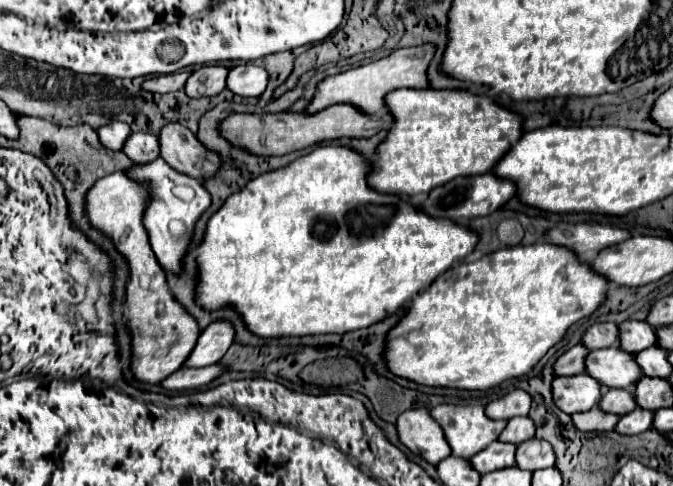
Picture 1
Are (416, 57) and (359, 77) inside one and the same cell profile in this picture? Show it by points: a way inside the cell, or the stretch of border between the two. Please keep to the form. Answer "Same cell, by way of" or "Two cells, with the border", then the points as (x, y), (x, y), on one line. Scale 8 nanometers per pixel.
Same cell, by way of (387, 72)

